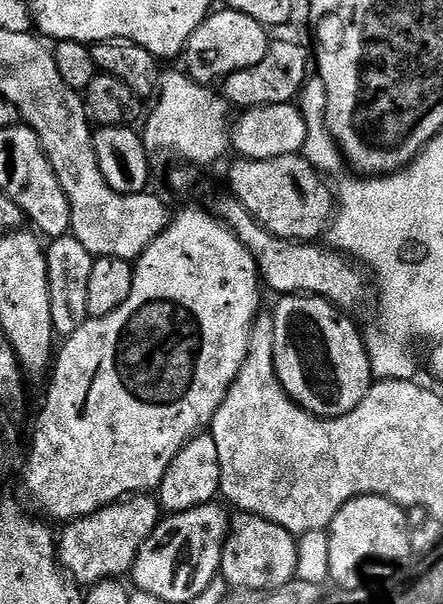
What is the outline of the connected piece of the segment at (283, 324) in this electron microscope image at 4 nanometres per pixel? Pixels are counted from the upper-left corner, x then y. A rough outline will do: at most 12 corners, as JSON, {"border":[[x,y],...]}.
{"border":[[281,296],[274,367],[315,417],[374,384],[365,334],[320,297]]}

